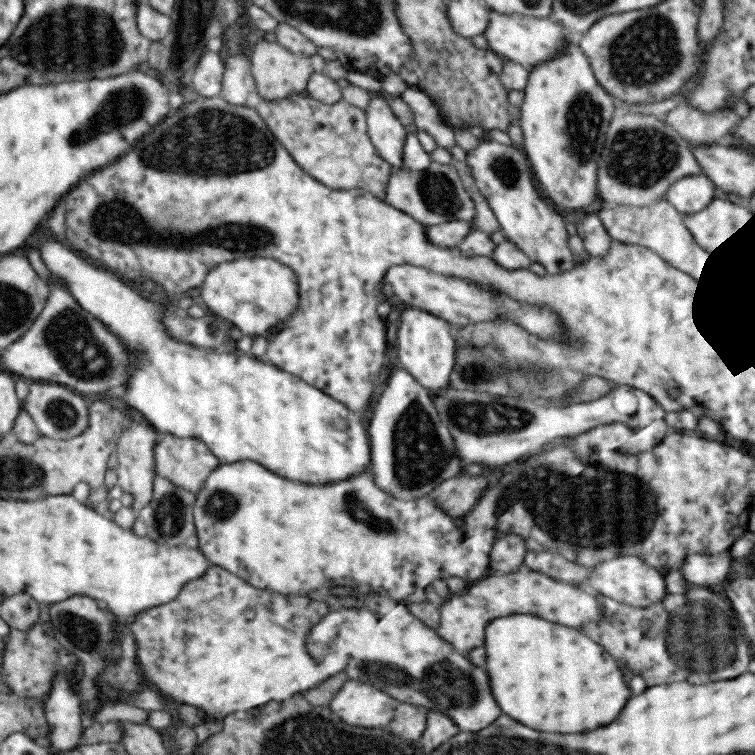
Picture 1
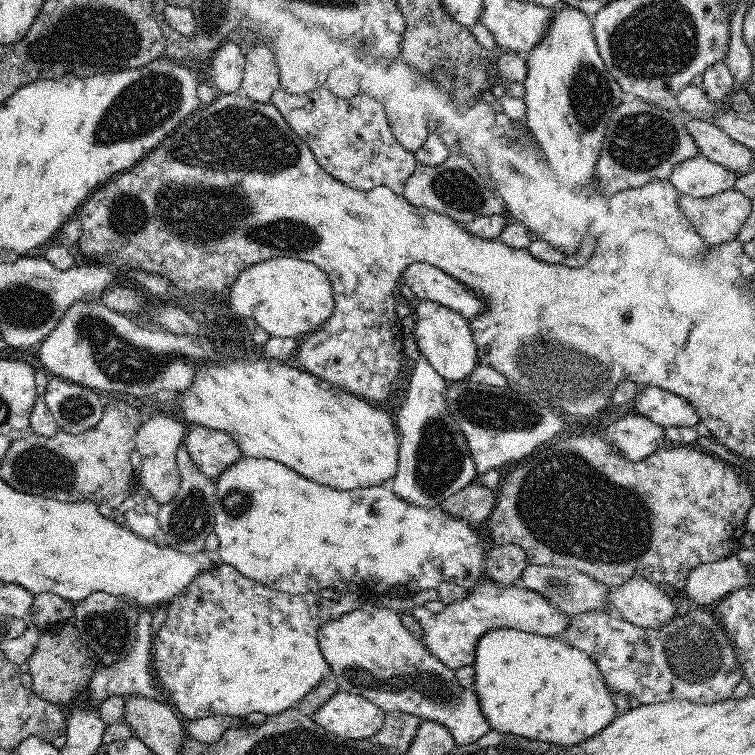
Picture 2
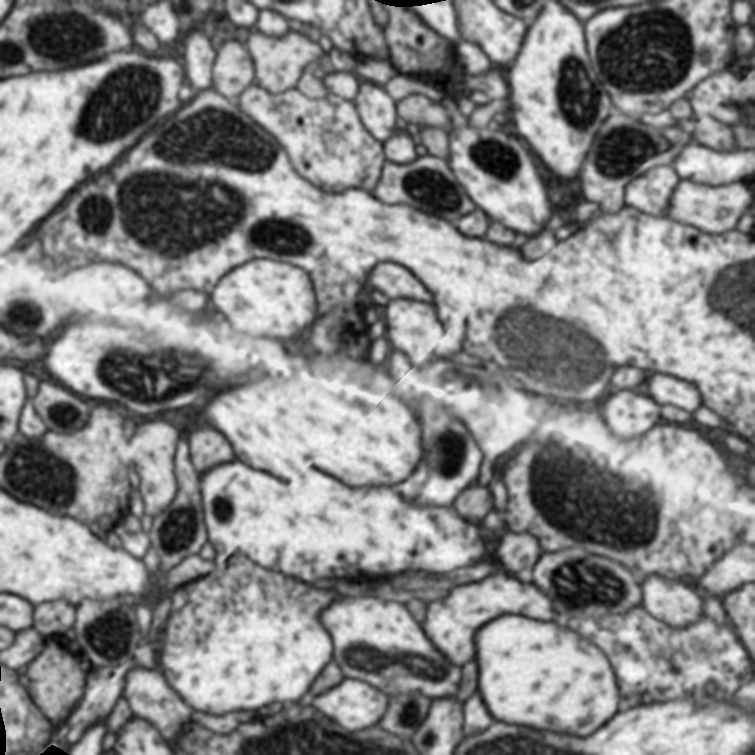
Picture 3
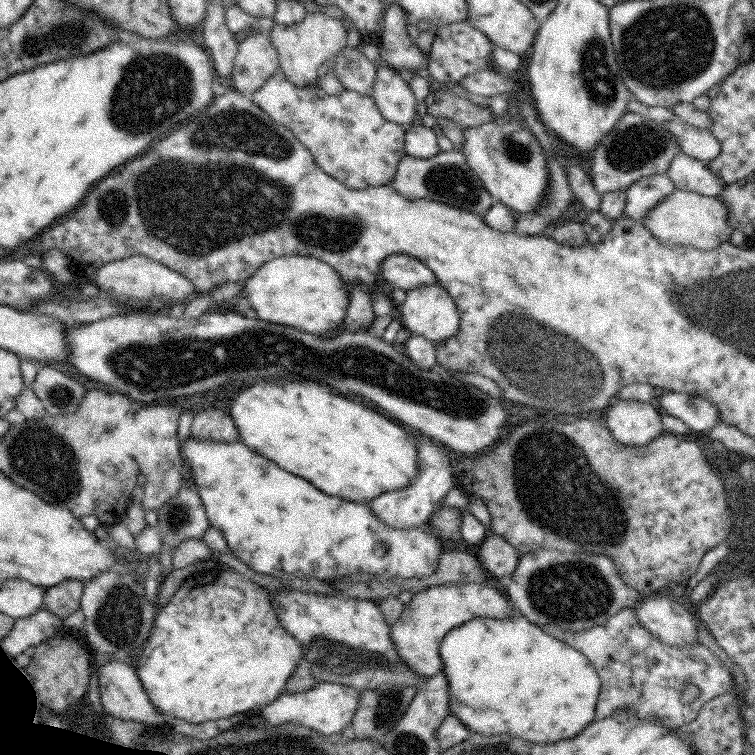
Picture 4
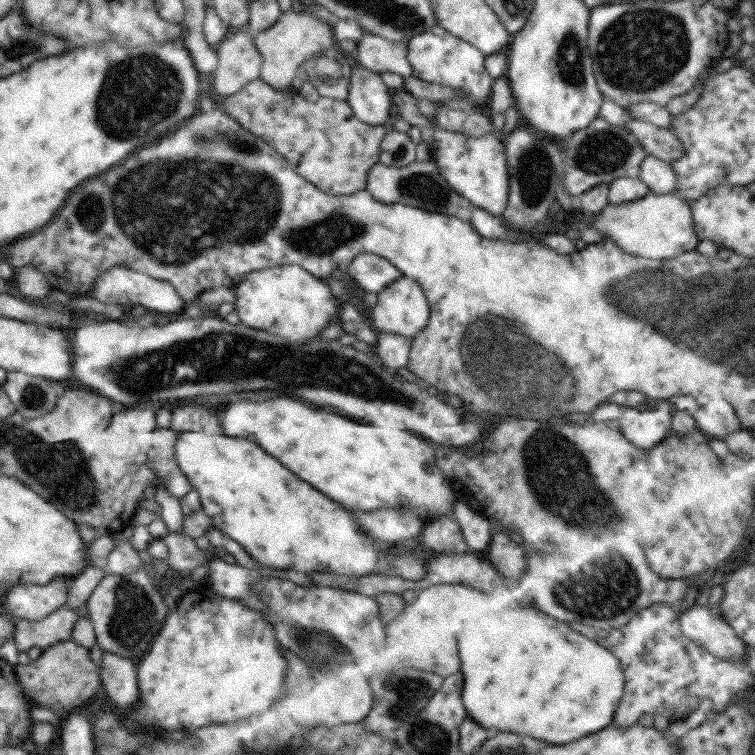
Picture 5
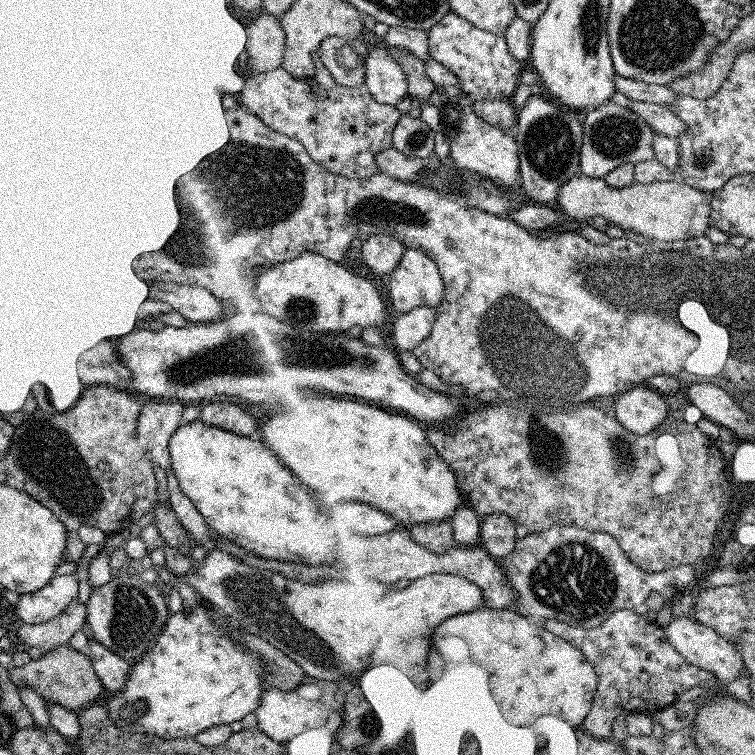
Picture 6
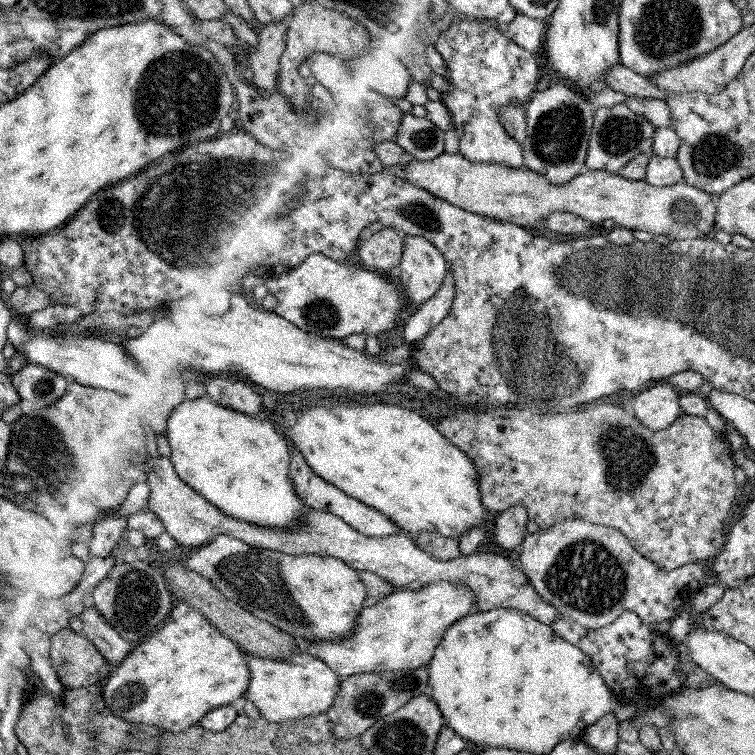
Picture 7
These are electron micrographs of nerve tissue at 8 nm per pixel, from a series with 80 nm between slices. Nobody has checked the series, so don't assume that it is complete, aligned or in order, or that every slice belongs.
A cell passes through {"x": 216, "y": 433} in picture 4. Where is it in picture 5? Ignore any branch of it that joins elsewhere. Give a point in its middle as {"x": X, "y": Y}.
{"x": 197, "y": 421}

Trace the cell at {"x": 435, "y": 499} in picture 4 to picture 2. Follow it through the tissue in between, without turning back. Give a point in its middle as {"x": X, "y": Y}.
{"x": 434, "y": 463}

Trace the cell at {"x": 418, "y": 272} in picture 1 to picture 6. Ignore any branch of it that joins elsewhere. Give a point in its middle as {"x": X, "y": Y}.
{"x": 381, "y": 253}

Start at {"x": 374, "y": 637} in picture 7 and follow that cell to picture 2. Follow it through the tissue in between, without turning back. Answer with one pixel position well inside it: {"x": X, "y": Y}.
{"x": 451, "y": 637}

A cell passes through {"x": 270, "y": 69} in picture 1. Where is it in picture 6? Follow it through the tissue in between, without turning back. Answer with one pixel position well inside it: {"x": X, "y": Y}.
{"x": 314, "y": 16}

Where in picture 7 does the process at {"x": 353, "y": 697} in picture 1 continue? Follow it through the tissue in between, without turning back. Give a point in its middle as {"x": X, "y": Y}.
{"x": 298, "y": 687}

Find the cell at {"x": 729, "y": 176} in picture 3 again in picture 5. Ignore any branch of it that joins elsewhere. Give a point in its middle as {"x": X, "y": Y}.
{"x": 657, "y": 174}

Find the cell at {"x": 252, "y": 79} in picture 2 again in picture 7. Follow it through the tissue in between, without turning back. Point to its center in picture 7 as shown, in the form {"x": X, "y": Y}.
{"x": 265, "y": 62}

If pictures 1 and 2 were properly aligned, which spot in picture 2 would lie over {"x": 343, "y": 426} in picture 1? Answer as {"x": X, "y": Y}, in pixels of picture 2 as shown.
{"x": 364, "y": 424}

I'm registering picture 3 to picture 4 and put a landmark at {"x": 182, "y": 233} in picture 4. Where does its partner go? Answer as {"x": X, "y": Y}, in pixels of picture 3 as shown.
{"x": 162, "y": 239}

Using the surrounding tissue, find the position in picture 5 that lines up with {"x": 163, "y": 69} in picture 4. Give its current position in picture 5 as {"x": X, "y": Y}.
{"x": 140, "y": 75}

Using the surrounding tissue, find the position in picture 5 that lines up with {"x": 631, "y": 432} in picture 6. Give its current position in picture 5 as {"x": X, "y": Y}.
{"x": 641, "y": 444}

